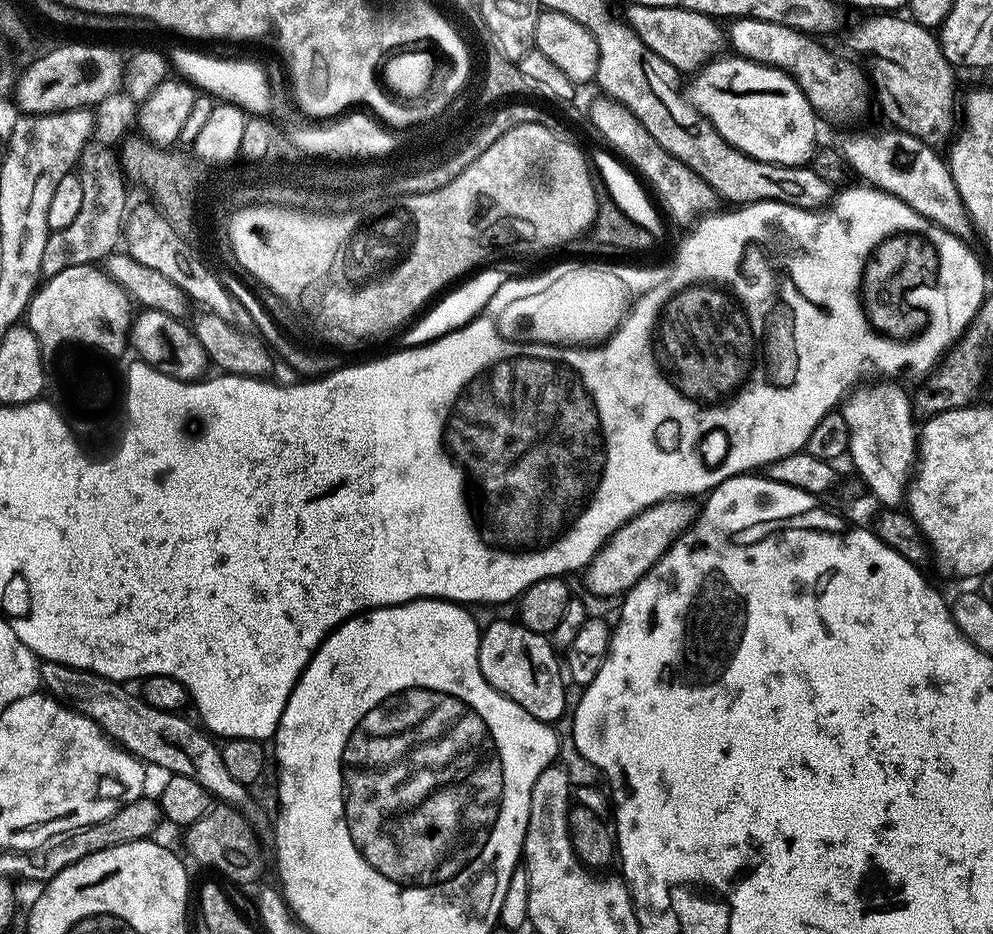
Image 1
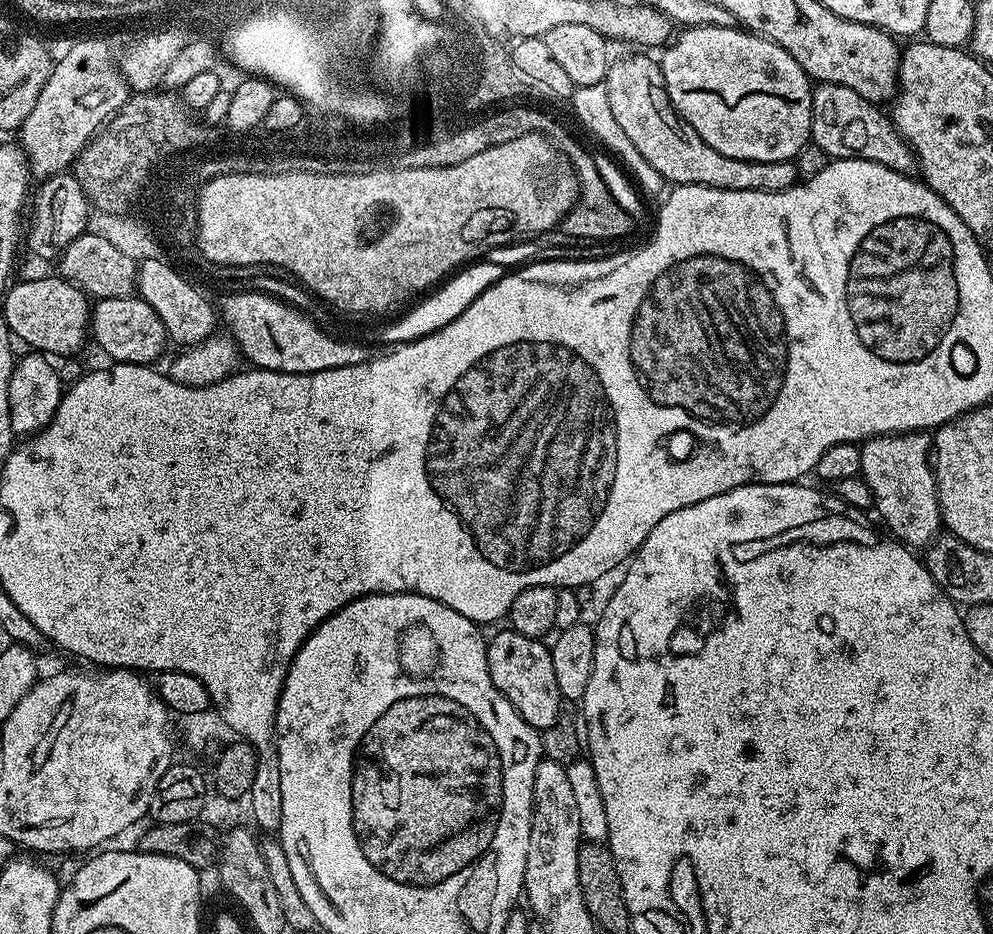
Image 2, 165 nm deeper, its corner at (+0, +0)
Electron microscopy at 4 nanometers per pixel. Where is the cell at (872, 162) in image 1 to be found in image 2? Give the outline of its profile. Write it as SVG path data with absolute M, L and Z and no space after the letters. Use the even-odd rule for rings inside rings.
M817 83L812 89L812 138L811 143L817 144L832 160L865 160L878 162L895 172L911 173L917 167L916 153L908 142L900 137L898 130L892 125L887 115L880 113L881 109L871 104L862 94L854 94L846 86L837 84Z

